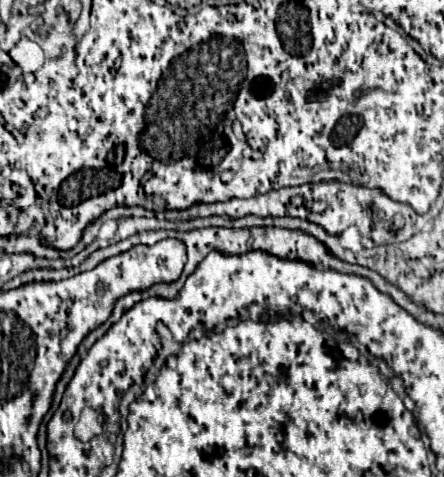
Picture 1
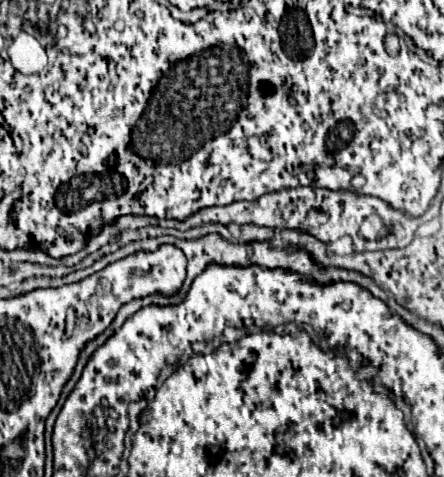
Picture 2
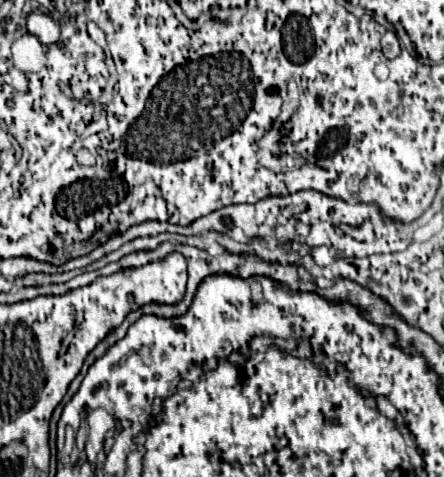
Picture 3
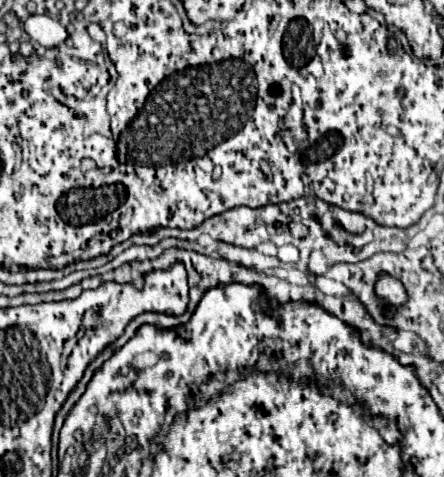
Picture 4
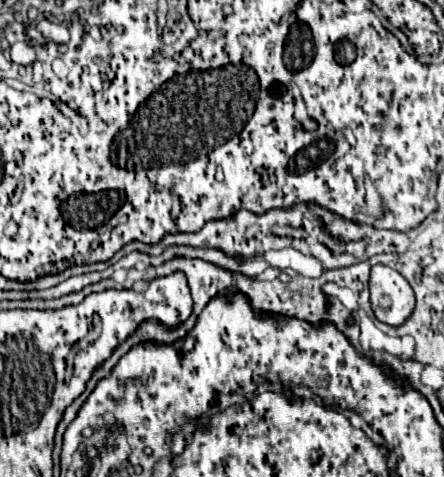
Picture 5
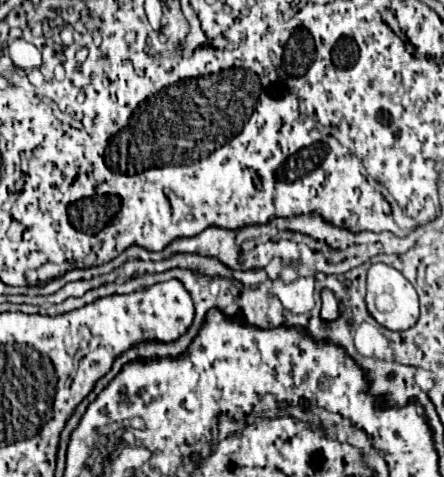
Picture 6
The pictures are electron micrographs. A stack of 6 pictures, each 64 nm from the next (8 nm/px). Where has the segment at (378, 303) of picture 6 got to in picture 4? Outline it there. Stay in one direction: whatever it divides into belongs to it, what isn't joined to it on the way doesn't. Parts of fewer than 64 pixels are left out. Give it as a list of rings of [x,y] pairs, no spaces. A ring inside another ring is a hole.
[[[380,276],[380,280],[376,282],[376,292],[390,306],[400,306],[406,302],[404,286],[400,284],[400,280],[392,280],[392,276]]]

